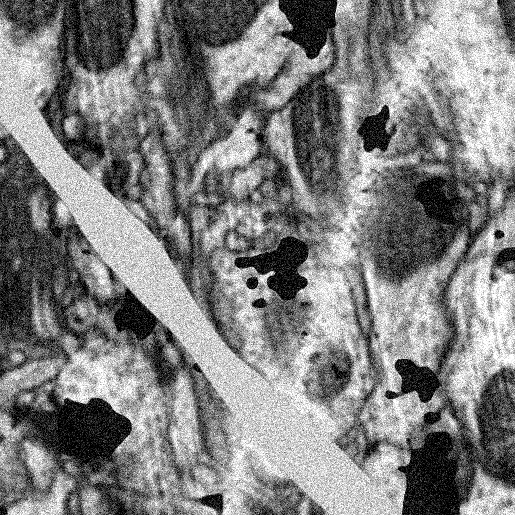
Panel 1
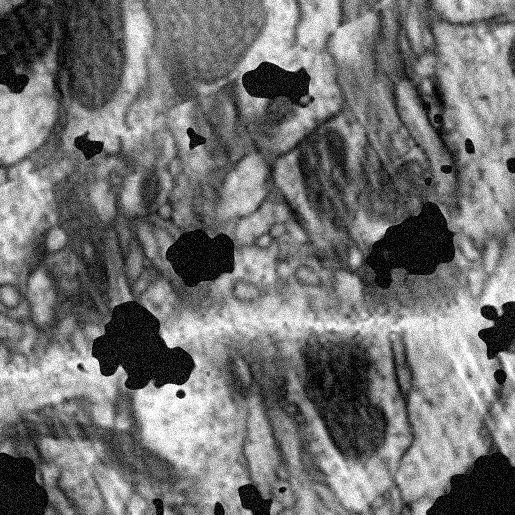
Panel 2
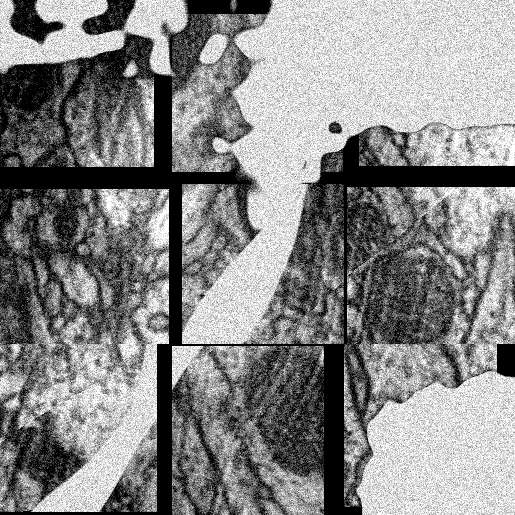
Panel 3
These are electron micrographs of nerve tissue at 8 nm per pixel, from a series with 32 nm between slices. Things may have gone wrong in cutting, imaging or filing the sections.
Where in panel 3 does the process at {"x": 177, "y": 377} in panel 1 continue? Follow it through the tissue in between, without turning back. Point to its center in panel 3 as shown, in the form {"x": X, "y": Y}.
{"x": 200, "y": 473}

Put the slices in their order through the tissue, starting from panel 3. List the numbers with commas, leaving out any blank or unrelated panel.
3, 2, 1

